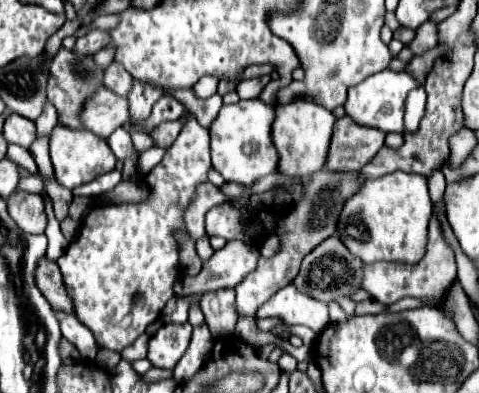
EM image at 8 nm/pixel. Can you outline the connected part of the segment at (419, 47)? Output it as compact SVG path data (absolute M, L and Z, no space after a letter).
M427 21L427 23L423 23L423 27L419 27L417 37L409 45L415 55L437 45L437 41L439 41L439 29L437 27L439 27L439 23L433 23L433 21Z

